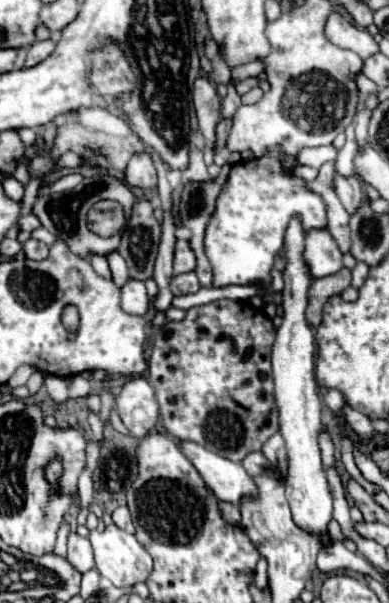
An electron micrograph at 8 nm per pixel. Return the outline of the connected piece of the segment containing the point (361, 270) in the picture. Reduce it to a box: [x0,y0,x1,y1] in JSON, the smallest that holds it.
[353,262,369,288]

